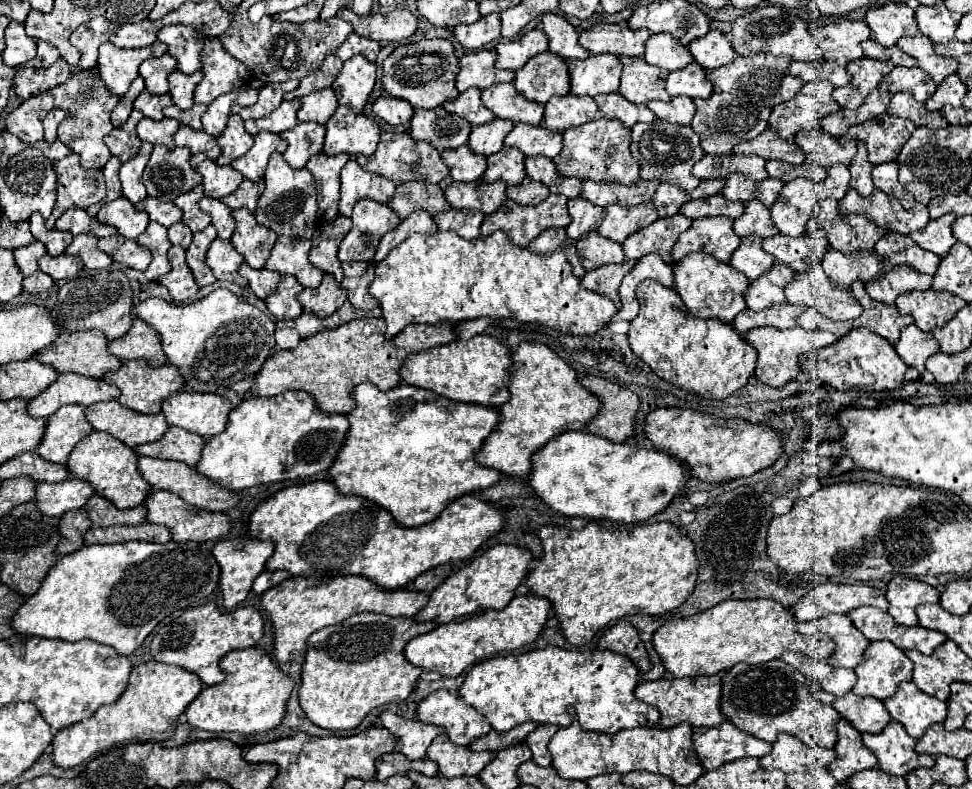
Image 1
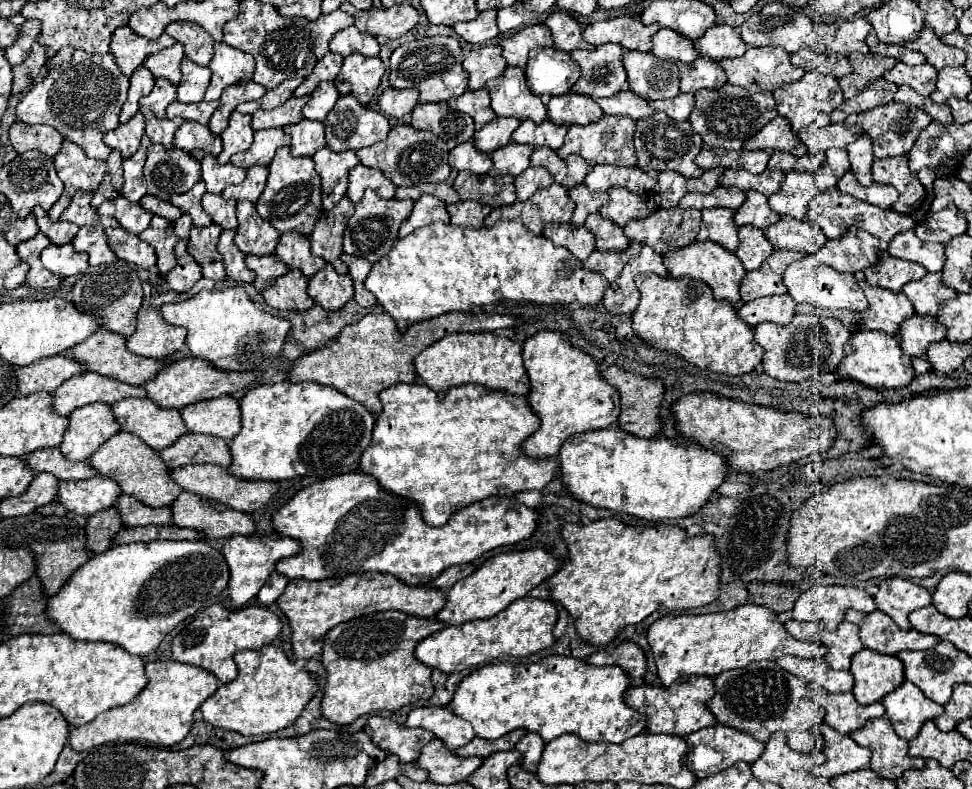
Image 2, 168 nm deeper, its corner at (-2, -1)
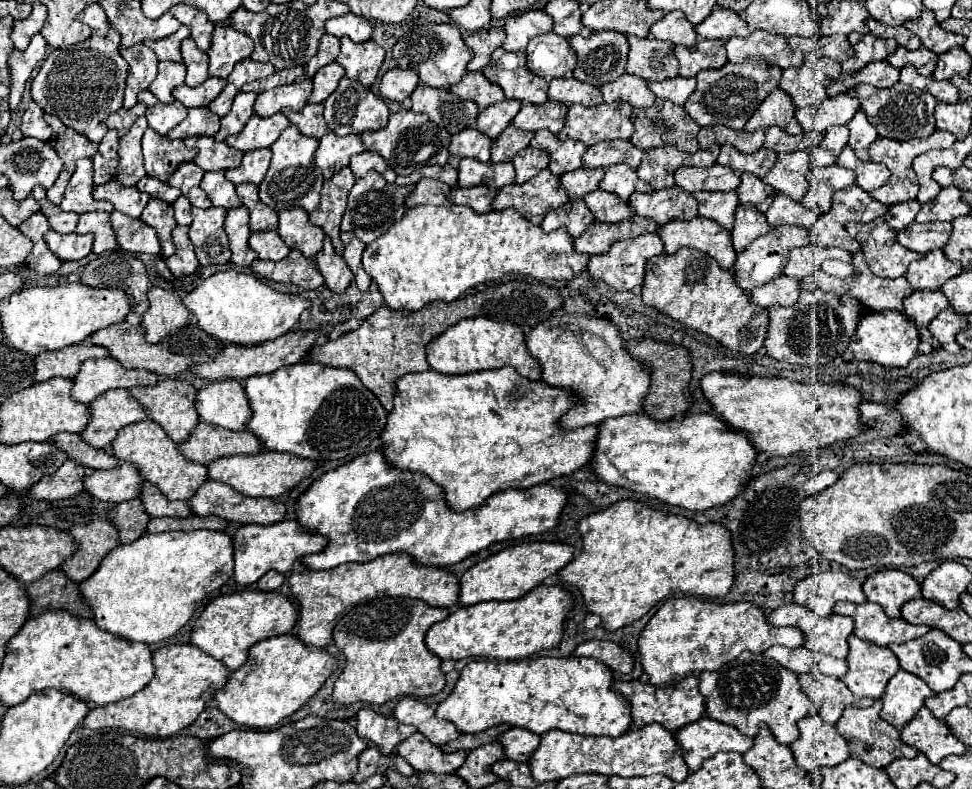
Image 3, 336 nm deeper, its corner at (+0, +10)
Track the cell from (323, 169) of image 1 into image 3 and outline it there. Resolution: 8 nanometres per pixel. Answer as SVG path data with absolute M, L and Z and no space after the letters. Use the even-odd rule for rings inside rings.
M326 133L320 139L320 145L316 149L314 161L316 165L322 169L324 179L332 179L334 173L338 173L340 169L348 167L348 161L352 155L358 155L364 151L364 145L360 141L358 135L346 135L346 137L338 137L334 133Z

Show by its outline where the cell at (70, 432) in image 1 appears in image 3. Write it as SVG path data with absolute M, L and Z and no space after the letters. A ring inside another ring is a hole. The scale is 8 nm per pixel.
M108 389L88 403L88 407L90 419L80 437L94 449L108 447L122 427L146 419L144 409L140 409L126 389Z

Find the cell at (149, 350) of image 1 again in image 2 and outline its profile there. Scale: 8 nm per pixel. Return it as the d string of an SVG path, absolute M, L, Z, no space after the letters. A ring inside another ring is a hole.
M144 306L138 312L136 332L128 338L128 348L130 348L130 352L140 354L140 356L146 356L146 358L164 358L164 356L172 356L176 350L180 350L184 346L184 342L186 342L184 328L174 326L174 324L168 324L160 316L160 310L150 308L150 306Z

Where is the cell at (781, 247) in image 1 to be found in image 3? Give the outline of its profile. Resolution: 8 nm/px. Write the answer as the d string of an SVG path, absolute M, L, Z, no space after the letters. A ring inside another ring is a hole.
M778 193L774 203L770 205L770 209L766 211L766 219L772 227L780 227L780 225L796 225L802 227L806 231L810 231L818 219L818 213L804 207L798 201L792 201L790 197L786 197L784 193Z

